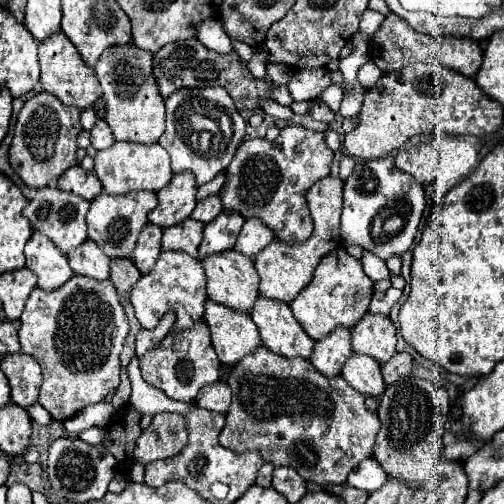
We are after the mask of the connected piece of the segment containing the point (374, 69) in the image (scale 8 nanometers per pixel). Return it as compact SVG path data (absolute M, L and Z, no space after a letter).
M370 60L358 70L358 82L360 82L360 86L362 86L364 90L374 88L374 84L378 82L380 76L382 76L380 68L378 68L374 62L370 62Z

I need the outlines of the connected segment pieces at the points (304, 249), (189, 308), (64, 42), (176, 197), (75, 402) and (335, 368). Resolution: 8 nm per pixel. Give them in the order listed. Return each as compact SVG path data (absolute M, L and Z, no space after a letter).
M326 176L324 180L318 180L310 186L306 192L308 208L314 220L314 232L312 236L302 242L302 244L282 244L282 242L272 242L268 244L256 258L254 258L254 268L260 274L260 296L278 300L284 304L290 304L304 286L312 280L314 268L318 266L320 258L330 254L340 246L340 236L338 236L338 216L342 210L342 180L334 176Z
M160 252L150 274L144 274L134 290L132 290L132 306L136 312L138 322L142 328L152 330L152 324L158 324L160 318L172 310L176 314L176 322L172 326L174 334L180 334L192 328L198 320L204 318L204 304L206 304L206 274L202 262L198 258L186 256L184 252Z
M62 32L48 36L40 44L38 50L40 50L40 66L42 66L40 82L48 94L56 96L66 106L76 106L80 110L90 108L102 96L102 88L100 88L100 82L96 78L94 70L86 68L86 64L82 64L78 50L74 48L74 44L70 44L70 40Z
M188 172L174 174L170 184L158 192L158 206L150 212L148 222L170 228L184 222L196 206L196 184Z
M74 274L54 292L34 288L20 324L20 350L38 360L44 376L38 402L54 420L64 422L118 388L120 352L130 326L110 280L86 280Z
M336 328L330 336L316 342L310 362L314 364L314 368L320 374L332 378L332 376L338 376L342 372L342 366L350 356L352 356L350 330Z

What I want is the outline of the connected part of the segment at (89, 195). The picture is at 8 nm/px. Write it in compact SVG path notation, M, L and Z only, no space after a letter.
M80 166L68 168L60 178L58 178L58 188L64 192L72 192L76 196L86 198L92 202L102 192L102 184L94 172L86 172Z

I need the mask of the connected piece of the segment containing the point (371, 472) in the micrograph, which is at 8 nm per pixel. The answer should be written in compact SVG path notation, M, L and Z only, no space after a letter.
M366 458L366 460L362 460L362 464L358 464L354 468L354 472L350 472L346 484L372 494L372 492L380 490L386 480L388 480L388 476L382 472L382 466L378 462L374 462L374 458Z

